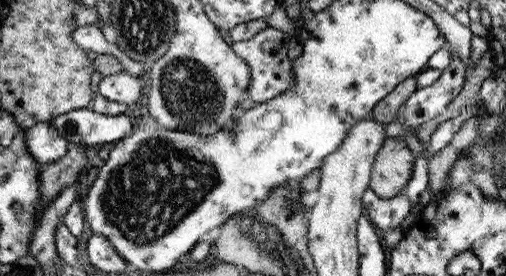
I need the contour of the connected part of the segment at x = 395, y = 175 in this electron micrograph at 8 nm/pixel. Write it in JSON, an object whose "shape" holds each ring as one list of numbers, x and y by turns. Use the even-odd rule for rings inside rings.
{"shape":[[386,137,376,154,369,188,380,199,395,198,410,181,413,161,404,138]]}

